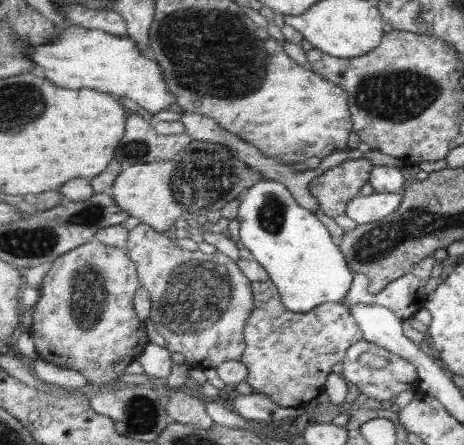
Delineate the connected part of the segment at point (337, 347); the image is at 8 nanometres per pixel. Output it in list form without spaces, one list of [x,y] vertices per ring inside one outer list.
[[[271,280],[252,282],[252,287],[254,288],[255,306],[245,326],[247,347],[240,359],[249,370],[245,381],[253,391],[268,395],[281,407],[302,407],[325,391],[333,365],[337,365],[339,361],[342,362],[350,347],[364,338],[359,314],[333,302],[315,307],[314,310],[307,313],[297,313],[287,309],[282,303],[282,295]]]

